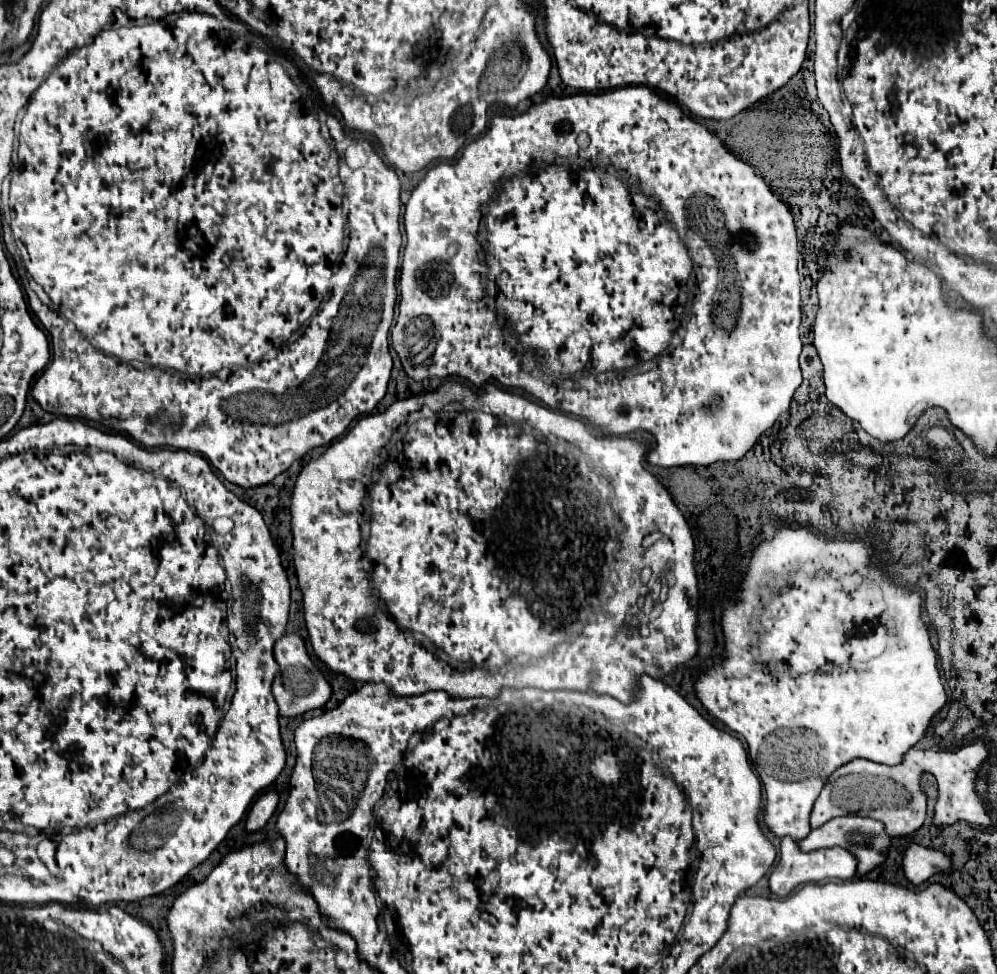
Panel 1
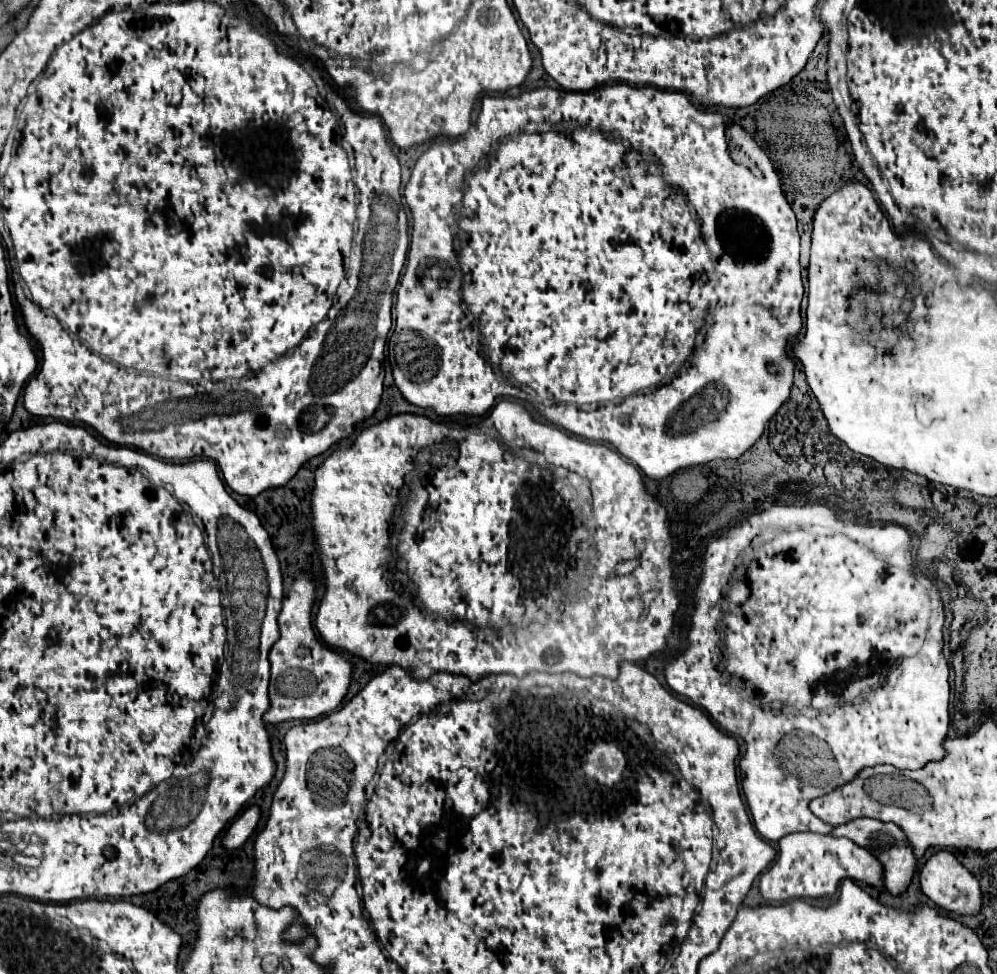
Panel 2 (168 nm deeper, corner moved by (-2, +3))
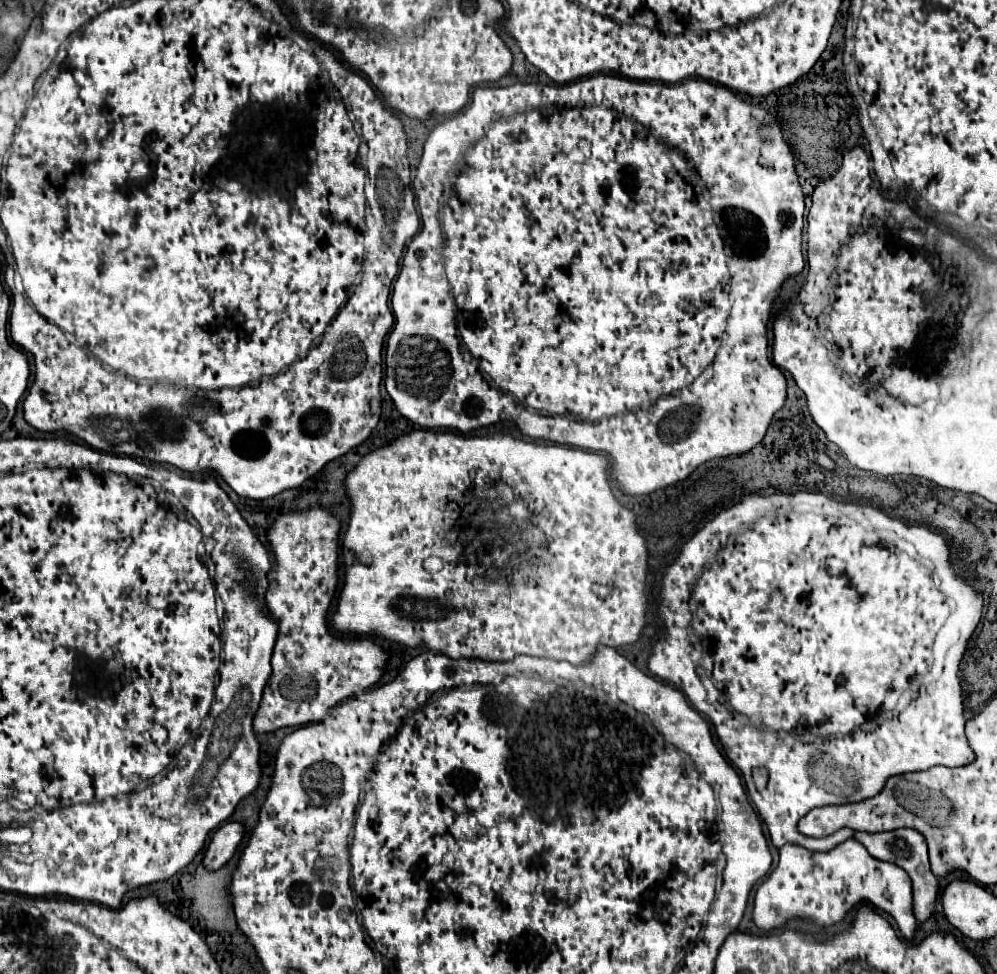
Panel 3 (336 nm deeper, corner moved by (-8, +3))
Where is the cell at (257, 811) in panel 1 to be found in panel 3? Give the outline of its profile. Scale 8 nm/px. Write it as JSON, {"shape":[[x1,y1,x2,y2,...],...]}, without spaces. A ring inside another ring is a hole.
{"shape":[[227,822,223,824,211,838,211,842,205,848,203,854,203,866,207,870,221,868,235,852,243,838,243,824,239,822]]}

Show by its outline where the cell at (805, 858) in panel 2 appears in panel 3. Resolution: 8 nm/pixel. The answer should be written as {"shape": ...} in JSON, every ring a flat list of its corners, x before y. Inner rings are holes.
{"shape":[[855,838,831,852,807,852,801,846,787,844,779,848,777,868,755,892,753,922,761,932,781,928,791,918,829,928,839,924,861,902,891,914,905,940,915,936,919,924,913,916,913,892,905,870,873,858]]}

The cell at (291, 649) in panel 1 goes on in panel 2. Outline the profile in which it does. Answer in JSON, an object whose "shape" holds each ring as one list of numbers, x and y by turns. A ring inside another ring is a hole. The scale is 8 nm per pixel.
{"shape":[[297,576,291,590,283,600,283,610,279,614,281,636,269,652,271,662,271,684,269,700,271,708,265,712,263,720,277,724,285,720,313,720,331,710,335,710,347,688,351,684,351,662,323,646,311,626,311,604,315,600,313,582,309,576]]}

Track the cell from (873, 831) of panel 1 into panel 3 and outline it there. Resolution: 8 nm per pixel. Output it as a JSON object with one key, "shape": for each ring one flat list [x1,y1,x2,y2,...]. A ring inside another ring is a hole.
{"shape":[[901,828,901,830,893,830,893,832,879,832,879,834,869,834,869,832,855,832,855,840,861,842,869,854,877,860,885,860,885,862,893,862,897,866,901,866,913,880,913,902,915,902,915,918,919,922,925,922,927,918,933,916,935,912,935,902,937,902,937,894,939,894,939,878,933,876,931,868,929,868,929,858,927,858,927,844,925,838,921,834,917,834,915,830,909,828]]}

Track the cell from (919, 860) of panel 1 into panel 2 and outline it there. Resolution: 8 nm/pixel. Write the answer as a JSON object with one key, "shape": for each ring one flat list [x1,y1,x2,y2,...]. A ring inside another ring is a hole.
{"shape":[[939,850,927,858,927,862,919,870,921,890,941,908,955,914,975,914,981,908,981,890,979,880,949,852]]}

